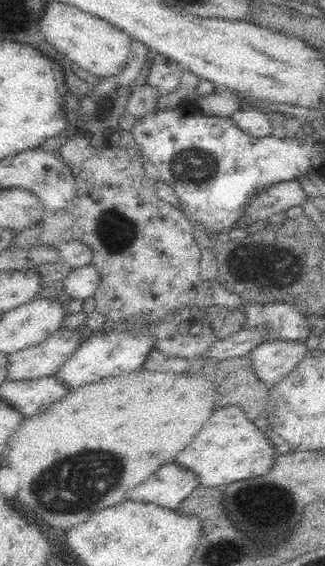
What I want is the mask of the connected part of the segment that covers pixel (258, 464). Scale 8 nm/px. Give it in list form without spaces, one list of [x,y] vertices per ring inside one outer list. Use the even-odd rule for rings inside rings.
[[[228,406],[227,408],[221,408],[221,410],[215,410],[211,414],[209,422],[201,428],[201,432],[193,438],[193,442],[175,458],[175,462],[181,468],[187,468],[187,470],[197,474],[198,486],[221,488],[239,480],[247,480],[247,478],[255,478],[267,474],[277,456],[273,446],[274,444],[265,437],[265,434],[257,428],[253,421],[249,422],[241,407]]]

